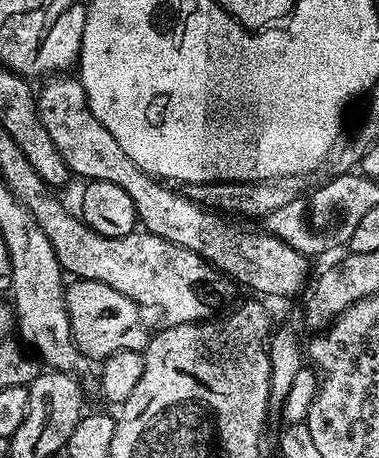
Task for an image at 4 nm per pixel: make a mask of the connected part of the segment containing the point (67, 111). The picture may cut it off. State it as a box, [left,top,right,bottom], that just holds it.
[36,75,311,298]

